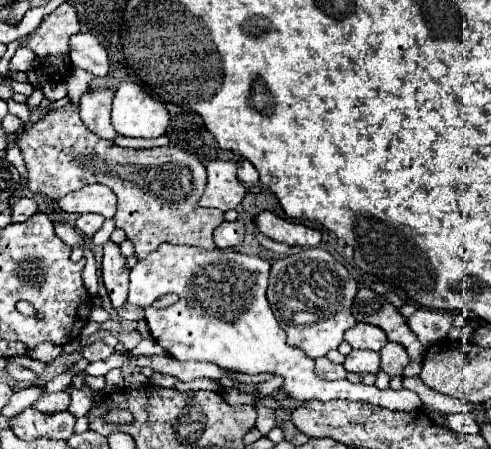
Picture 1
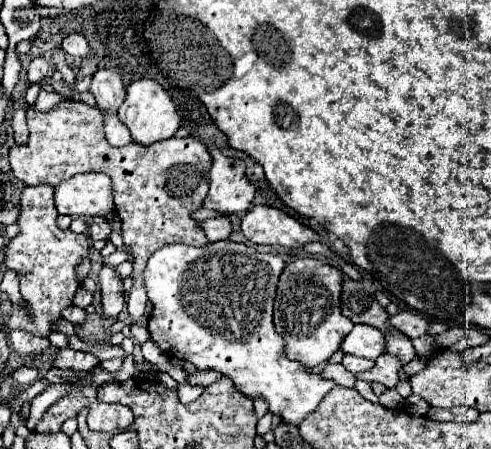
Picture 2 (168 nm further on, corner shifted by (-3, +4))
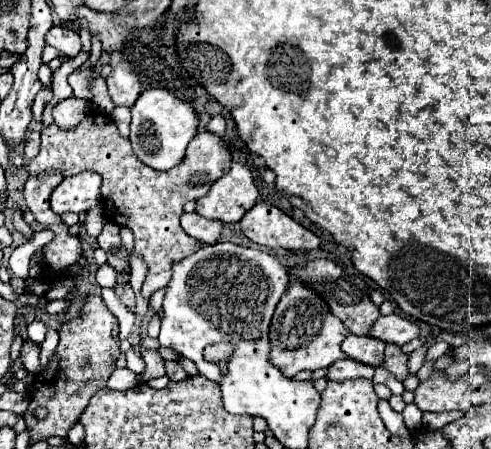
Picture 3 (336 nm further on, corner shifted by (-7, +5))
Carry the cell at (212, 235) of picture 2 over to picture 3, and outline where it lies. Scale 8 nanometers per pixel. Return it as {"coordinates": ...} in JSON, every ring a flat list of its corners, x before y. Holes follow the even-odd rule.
{"coordinates":[[183,214,181,216,181,228,185,230,187,236,197,238,199,242,205,244,215,244,219,234,221,234,221,222,211,222,207,218,201,218,199,214]]}

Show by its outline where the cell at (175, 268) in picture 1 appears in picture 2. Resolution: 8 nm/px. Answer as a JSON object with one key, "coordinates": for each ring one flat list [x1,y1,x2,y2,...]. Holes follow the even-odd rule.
{"coordinates":[[233,241,207,243,205,247,163,245,149,257,143,273,143,285,153,303,147,329,151,339,169,357,191,361,199,369,215,369,231,377,243,395,265,397,271,413,281,415,285,423,299,425,337,383,323,379,321,373,309,373,303,363,289,361,285,355,285,341,273,327,273,297,283,267,285,261,279,255,259,253,249,245]]}

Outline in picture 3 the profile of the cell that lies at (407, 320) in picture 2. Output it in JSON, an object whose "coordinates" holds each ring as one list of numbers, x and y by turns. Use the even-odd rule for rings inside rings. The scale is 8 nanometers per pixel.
{"coordinates":[[391,314,391,316,379,316,371,326,371,330,367,332,367,336,377,338,381,342,393,342,397,346,403,346,413,338,419,338,419,328,405,316]]}

